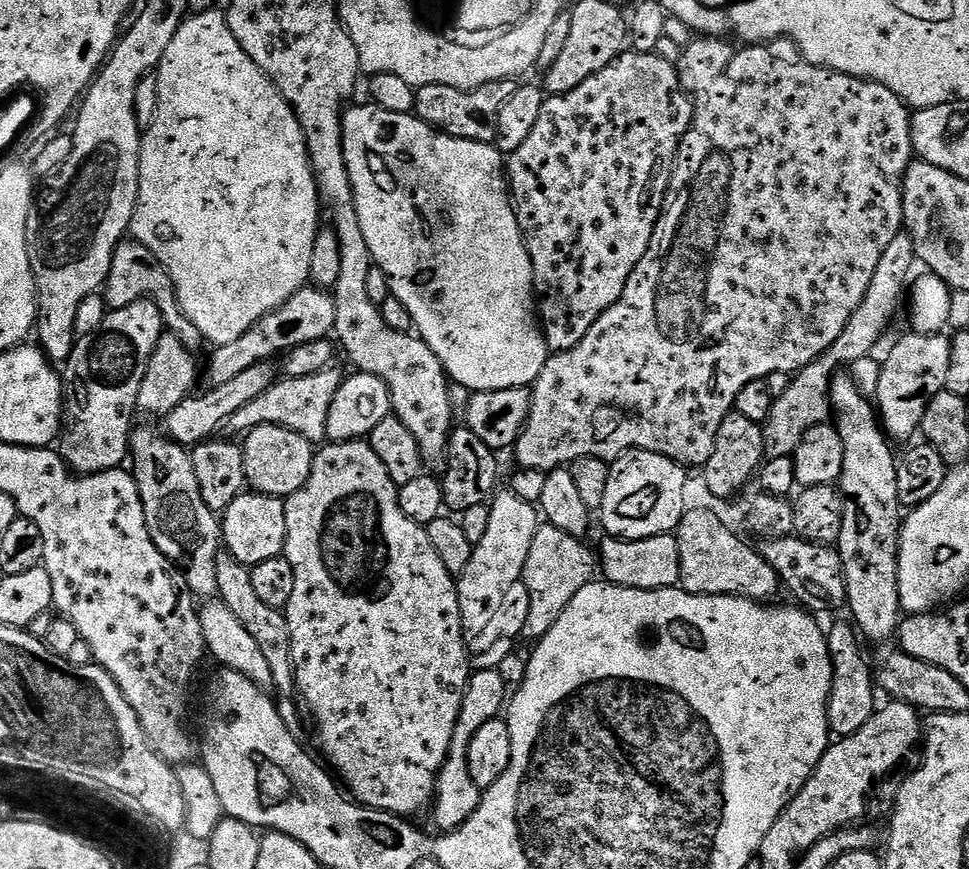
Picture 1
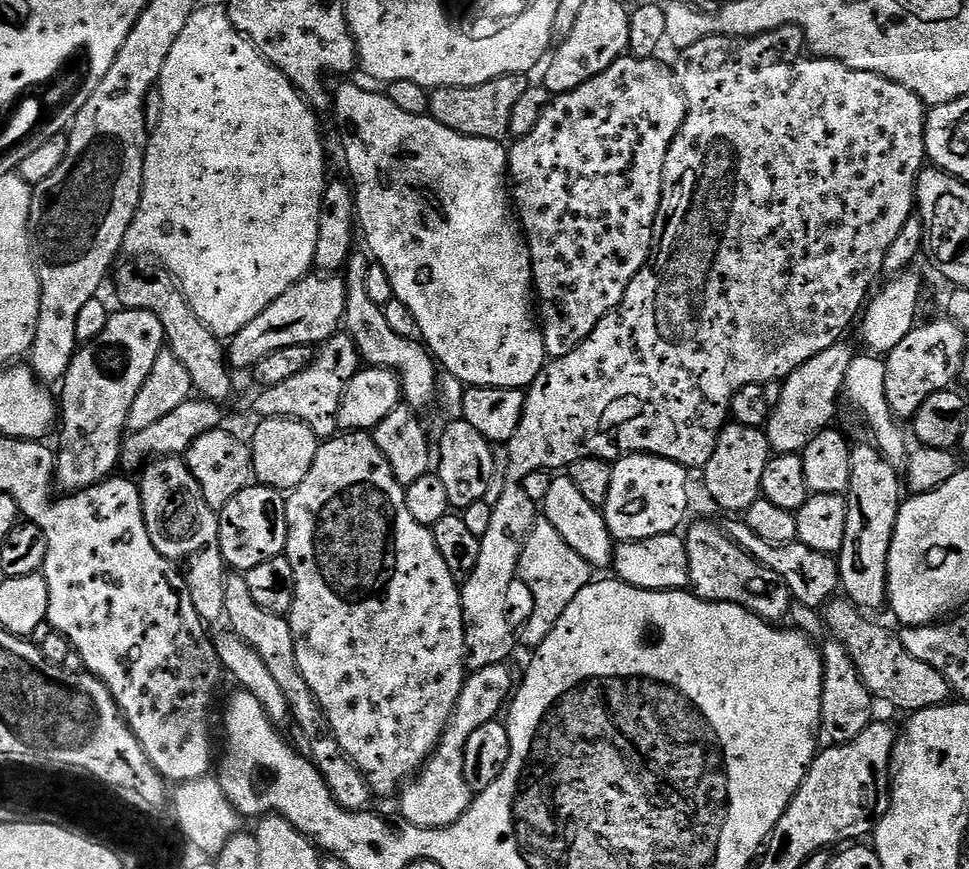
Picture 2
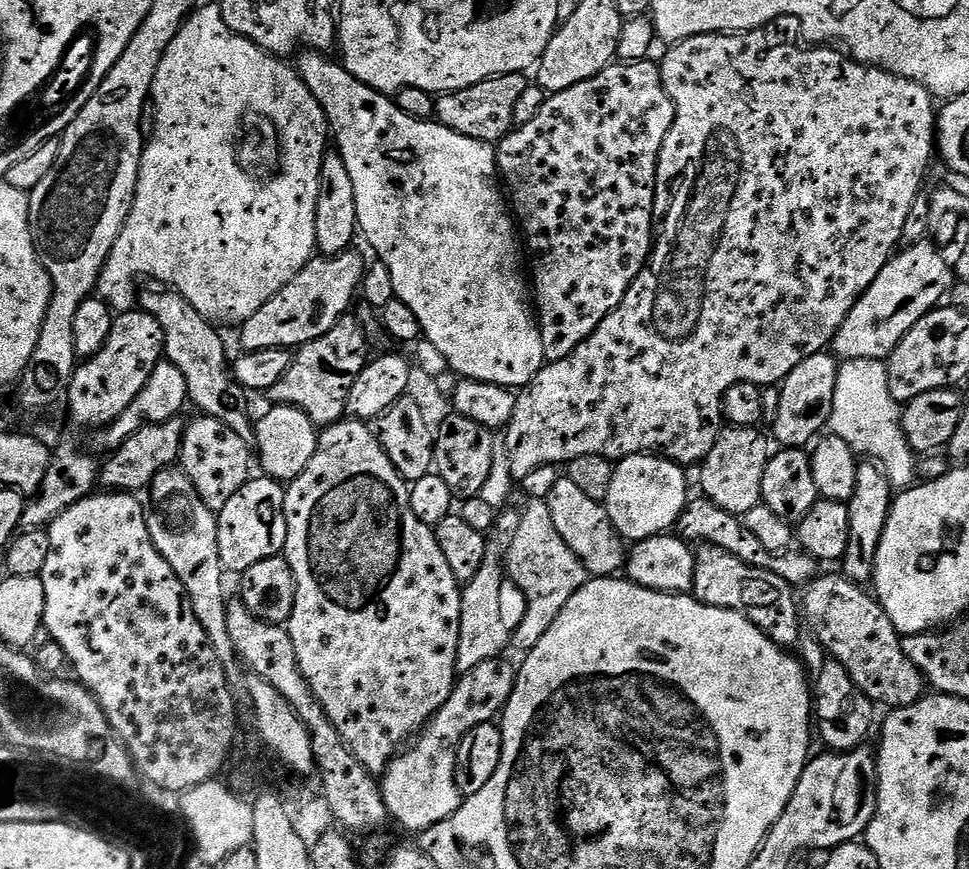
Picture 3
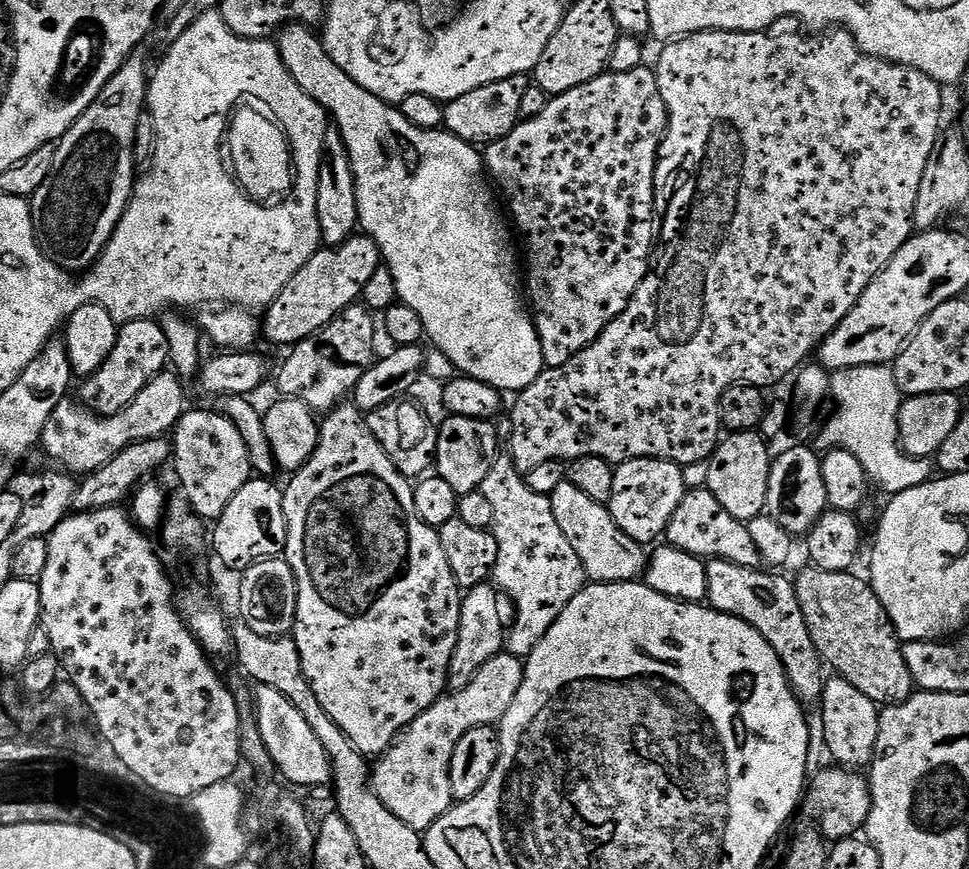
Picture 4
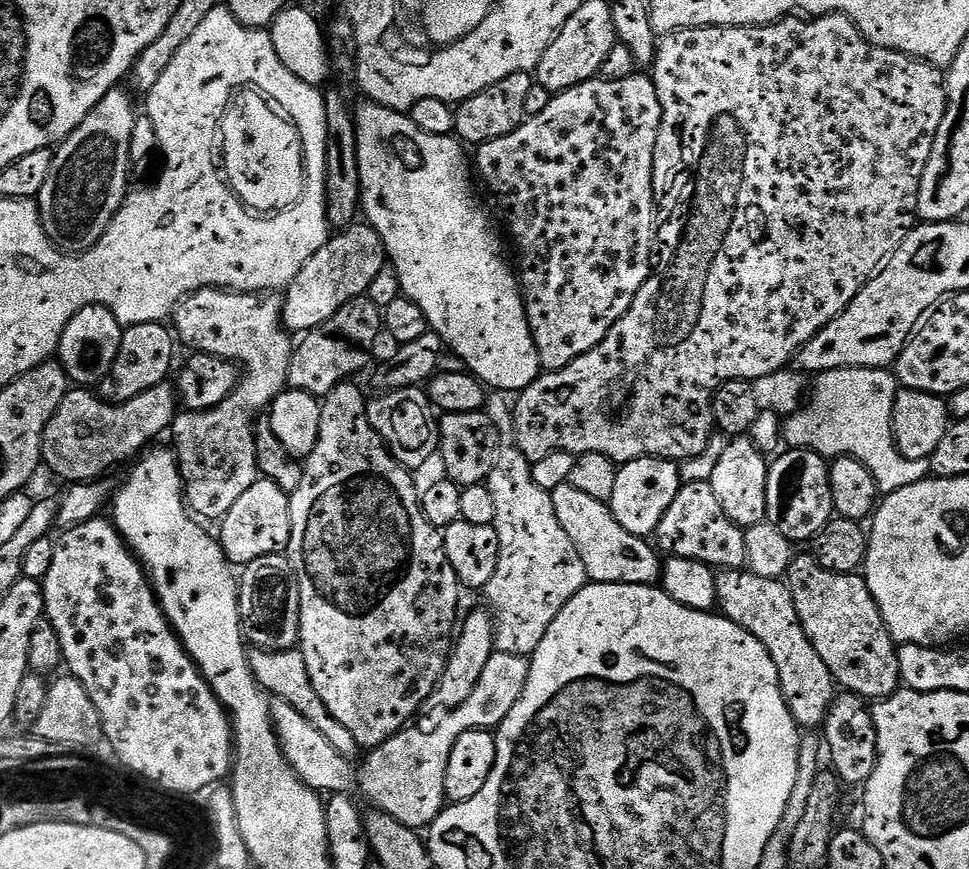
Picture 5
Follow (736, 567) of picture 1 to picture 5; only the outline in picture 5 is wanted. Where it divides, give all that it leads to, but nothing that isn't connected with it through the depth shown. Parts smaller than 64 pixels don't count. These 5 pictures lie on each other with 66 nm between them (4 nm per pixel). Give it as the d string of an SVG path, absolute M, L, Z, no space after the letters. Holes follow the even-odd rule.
M720 570L716 572L716 603L727 620L742 626L766 646L770 658L774 658L774 666L778 666L782 698L786 698L786 706L796 723L804 730L819 729L838 694L838 685L810 638L806 638L787 583L783 579L760 577L751 570Z

